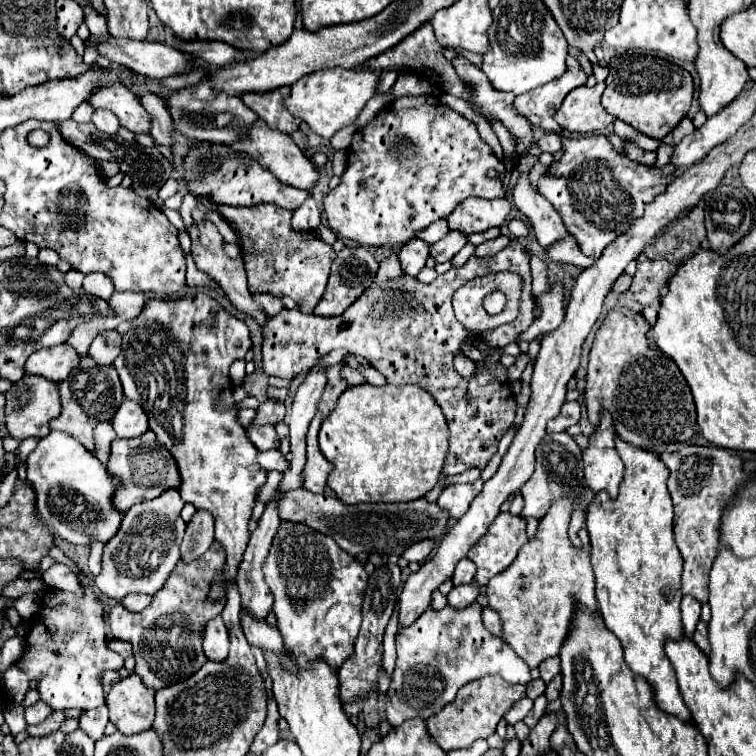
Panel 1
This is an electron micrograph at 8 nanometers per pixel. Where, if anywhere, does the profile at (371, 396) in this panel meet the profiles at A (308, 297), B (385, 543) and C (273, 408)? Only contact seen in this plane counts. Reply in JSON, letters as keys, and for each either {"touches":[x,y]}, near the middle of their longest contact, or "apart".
{"A":"apart","B":{"touches":[377,502]},"C":"apart"}

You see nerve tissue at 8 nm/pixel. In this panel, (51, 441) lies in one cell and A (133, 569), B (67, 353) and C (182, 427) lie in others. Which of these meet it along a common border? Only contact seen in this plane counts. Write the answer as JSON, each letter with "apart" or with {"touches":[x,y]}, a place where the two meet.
{"A":{"touches":[116,531]},"B":"apart","C":"apart"}

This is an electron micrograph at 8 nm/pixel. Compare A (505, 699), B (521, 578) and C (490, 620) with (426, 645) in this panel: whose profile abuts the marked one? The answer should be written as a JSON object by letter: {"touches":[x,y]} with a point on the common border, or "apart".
{"A":{"touches":[472,681]},"B":{"touches":[515,652]},"C":{"touches":[485,626]}}

